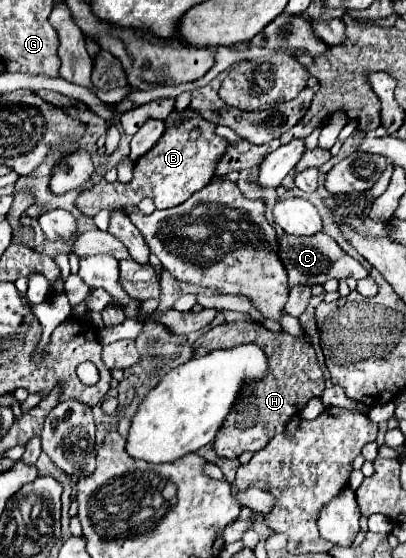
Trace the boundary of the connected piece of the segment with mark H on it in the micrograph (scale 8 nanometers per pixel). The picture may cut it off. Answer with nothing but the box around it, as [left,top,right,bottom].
[195,321,325,457]

